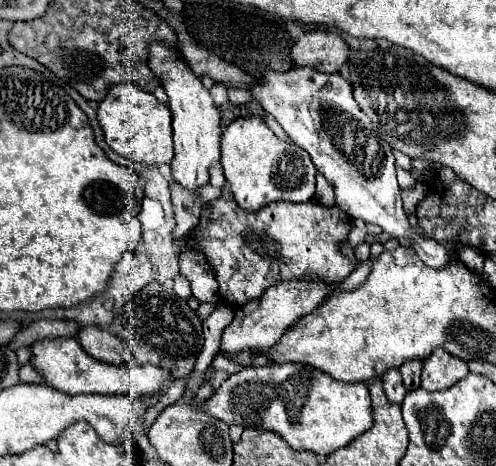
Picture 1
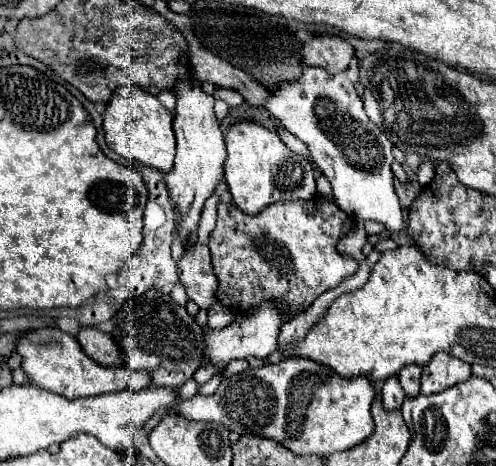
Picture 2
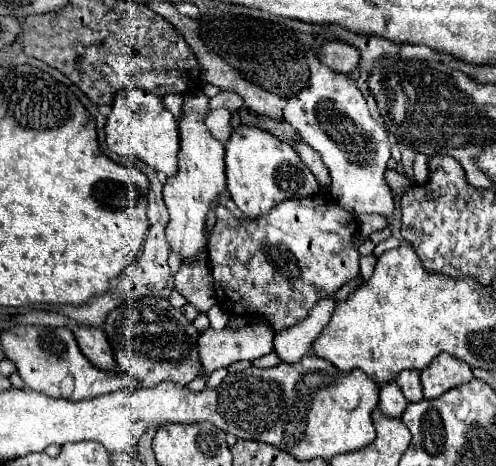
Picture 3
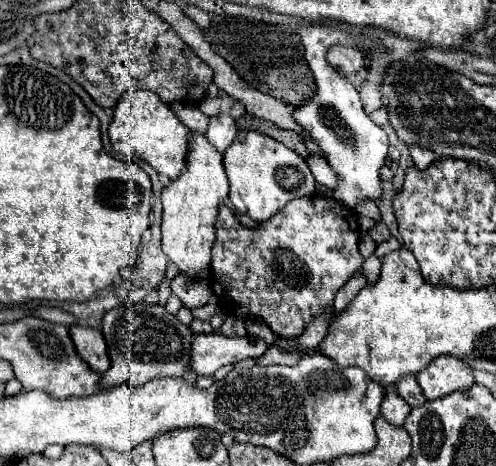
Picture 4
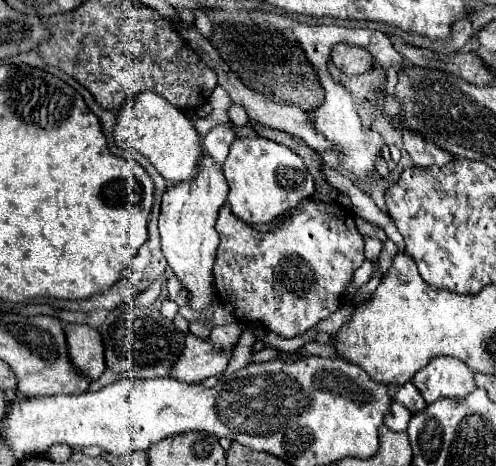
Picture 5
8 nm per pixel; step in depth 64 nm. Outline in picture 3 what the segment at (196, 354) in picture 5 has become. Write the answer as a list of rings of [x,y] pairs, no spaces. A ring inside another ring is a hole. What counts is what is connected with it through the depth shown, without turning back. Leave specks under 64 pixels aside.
[[[258,320],[254,324],[246,324],[240,330],[204,330],[198,340],[198,358],[202,364],[202,374],[210,376],[216,368],[228,368],[232,362],[238,360],[256,360],[262,358],[272,350],[272,338],[274,338],[274,328],[268,324],[268,320]]]

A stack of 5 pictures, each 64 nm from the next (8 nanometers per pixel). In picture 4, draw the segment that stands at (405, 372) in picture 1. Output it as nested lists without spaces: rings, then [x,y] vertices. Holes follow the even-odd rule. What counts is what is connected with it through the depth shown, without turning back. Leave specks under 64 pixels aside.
[[[404,376],[404,380],[400,380],[400,384],[396,384],[396,390],[398,390],[398,396],[408,402],[410,408],[416,408],[416,406],[426,402],[426,398],[420,392],[420,386],[416,384],[414,376]]]

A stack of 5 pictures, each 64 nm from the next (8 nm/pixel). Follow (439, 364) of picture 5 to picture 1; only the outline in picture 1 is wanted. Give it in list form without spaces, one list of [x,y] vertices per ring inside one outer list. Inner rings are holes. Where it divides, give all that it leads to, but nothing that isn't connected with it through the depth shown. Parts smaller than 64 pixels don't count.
[[[436,348],[422,366],[422,388],[428,392],[454,386],[458,380],[470,374],[468,364],[456,356],[450,356],[444,348]]]

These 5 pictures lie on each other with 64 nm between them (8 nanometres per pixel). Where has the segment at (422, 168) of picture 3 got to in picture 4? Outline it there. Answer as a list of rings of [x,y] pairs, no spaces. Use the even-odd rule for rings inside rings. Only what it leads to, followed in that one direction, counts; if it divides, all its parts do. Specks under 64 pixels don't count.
[[[410,144],[408,150],[410,150],[410,156],[412,156],[412,160],[414,160],[414,164],[416,164],[418,168],[428,168],[428,166],[434,164],[436,160],[440,160],[440,158],[438,158],[436,154],[432,154],[430,150],[420,148],[420,146],[414,146],[414,144]]]

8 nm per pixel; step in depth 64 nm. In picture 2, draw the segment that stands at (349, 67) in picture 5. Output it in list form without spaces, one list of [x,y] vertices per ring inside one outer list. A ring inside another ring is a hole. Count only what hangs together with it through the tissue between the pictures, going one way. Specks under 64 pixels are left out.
[[[318,36],[302,48],[302,62],[308,66],[326,68],[332,74],[344,72],[356,56],[354,48],[338,36]]]

